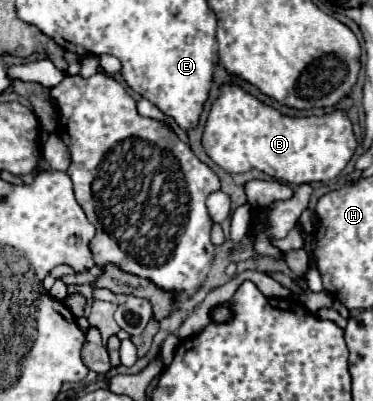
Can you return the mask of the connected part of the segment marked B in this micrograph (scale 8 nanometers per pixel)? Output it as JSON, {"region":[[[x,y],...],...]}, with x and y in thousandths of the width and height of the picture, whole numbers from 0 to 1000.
{"region":[[[595,209],[590,239],[568,254],[558,299],[547,309],[542,334],[542,364],[552,384],[611,434],[643,434],[665,429],[676,419],[702,424],[724,444],[740,444],[751,454],[767,454],[777,464],[831,459],[831,454],[874,454],[901,444],[928,409],[938,404],[949,374],[954,374],[954,339],[944,324],[944,304],[933,294],[928,274],[895,274],[890,284],[869,289],[804,289],[783,294],[767,284],[751,284],[740,269],[724,269],[702,259],[692,244],[681,244],[670,229],[649,224],[638,209]]]}

